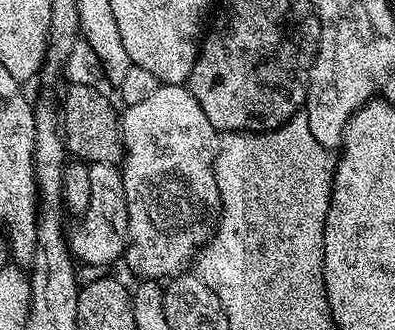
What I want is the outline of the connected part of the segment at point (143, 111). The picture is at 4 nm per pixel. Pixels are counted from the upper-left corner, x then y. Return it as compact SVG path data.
M159 84L150 98L125 106L120 113L122 126L122 182L120 188L126 199L128 235L124 262L142 279L169 279L178 276L186 265L197 258L214 235L220 216L214 160L218 154L220 133L208 123L208 115L200 111L200 103L186 85Z

